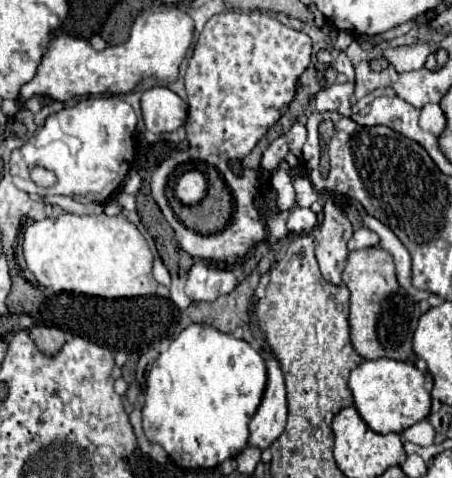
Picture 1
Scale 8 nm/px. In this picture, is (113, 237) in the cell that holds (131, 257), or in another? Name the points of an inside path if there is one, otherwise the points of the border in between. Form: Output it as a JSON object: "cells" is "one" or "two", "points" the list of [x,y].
{"cells":"one","points":[[119,249]]}

